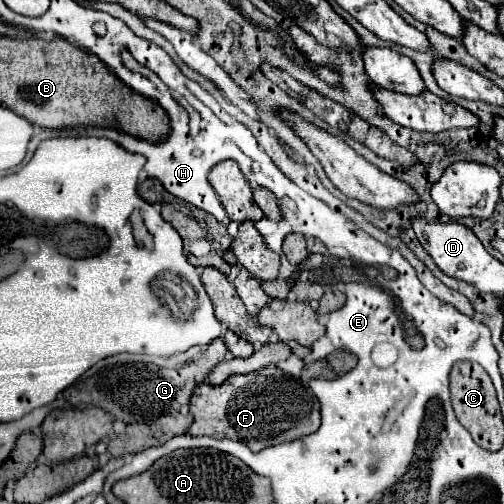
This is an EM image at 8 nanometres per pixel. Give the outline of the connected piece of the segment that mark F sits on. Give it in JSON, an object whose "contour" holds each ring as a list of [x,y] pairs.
{"contour":[[[267,366],[251,374],[233,374],[221,386],[199,384],[191,396],[189,412],[193,414],[189,428],[193,436],[243,440],[253,452],[307,436],[321,426],[317,396],[309,386],[281,372],[277,366]]]}

